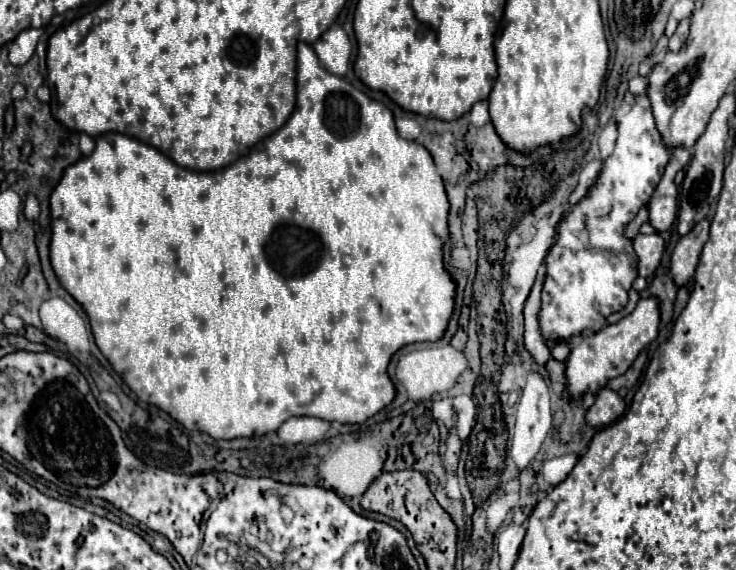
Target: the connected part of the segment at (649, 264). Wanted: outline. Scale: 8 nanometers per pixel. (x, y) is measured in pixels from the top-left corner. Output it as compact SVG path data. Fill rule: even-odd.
M638 233L633 239L633 245L639 257L638 275L646 279L653 277L663 257L663 247L665 247L663 237L655 233L655 240L651 240L649 235Z

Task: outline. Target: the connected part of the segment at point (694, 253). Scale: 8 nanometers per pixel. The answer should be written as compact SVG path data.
M709 217L699 221L675 245L675 251L671 255L671 273L673 273L673 279L675 279L677 287L687 283L695 275L695 269L699 265L699 255L703 251L703 245L709 239L709 225L711 225Z

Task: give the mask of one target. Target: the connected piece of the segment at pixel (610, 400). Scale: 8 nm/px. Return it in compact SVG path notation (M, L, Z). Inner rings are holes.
M601 389L597 393L597 401L587 411L587 423L591 427L603 427L617 421L625 413L625 401L617 391Z

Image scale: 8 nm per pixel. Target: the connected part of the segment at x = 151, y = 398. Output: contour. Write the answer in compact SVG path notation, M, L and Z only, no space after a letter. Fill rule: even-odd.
M299 41L297 44L296 72L296 107L293 115L289 117L289 121L277 133L273 133L267 139L263 139L261 143L257 143L245 157L241 157L239 161L235 161L233 165L229 165L229 167L225 167L221 171L211 171L211 173L189 171L189 169L183 169L183 167L175 165L167 155L163 155L159 149L155 149L155 147L151 147L147 143L141 143L141 141L137 141L133 137L127 137L123 133L105 133L105 135L97 137L95 151L89 157L83 157L75 165L67 167L63 179L59 181L55 191L51 193L51 229L53 229L53 237L51 237L51 265L53 265L55 275L61 281L61 285L85 309L85 313L87 313L87 317L91 321L91 329L93 329L97 347L101 349L101 353L109 359L113 369L121 375L121 379L129 385L129 389L135 391L135 395L141 401L157 405L159 409L169 413L185 429L203 431L203 433L211 435L213 439L259 437L259 435L277 431L281 427L281 423L285 423L289 417L301 417L301 415L317 417L317 419L323 419L323 421L363 423L365 419L373 417L383 407L387 407L395 399L395 395L397 395L397 389L395 389L395 385L393 385L393 381L389 379L389 373L387 373L387 365L389 365L391 357L401 347L405 347L405 345L439 341L443 337L443 333L447 331L447 325L449 325L449 319L451 319L453 307L455 307L457 283L453 281L451 275L447 275L447 267L443 263L443 259L445 259L443 257L443 245L449 239L449 225L447 225L449 203L447 203L447 193L445 193L443 179L437 173L437 167L435 167L435 161L433 161L431 153L423 145L399 137L399 133L395 129L393 113L391 113L391 123L389 123L389 109L383 103L375 101L375 99L371 101L363 91L355 89L345 79L325 71L319 65L319 59L317 59L315 51L311 49L311 45L307 45L303 41Z

